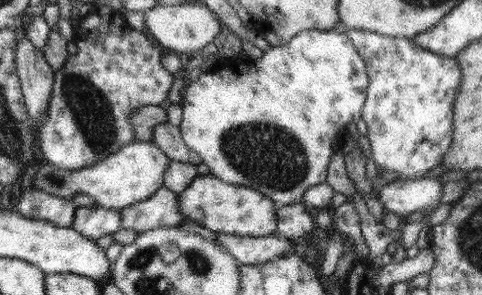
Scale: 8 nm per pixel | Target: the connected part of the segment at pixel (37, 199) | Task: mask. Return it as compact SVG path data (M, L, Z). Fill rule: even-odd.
M33 189L21 193L16 211L27 218L70 228L76 217L76 207L77 205L72 200Z

